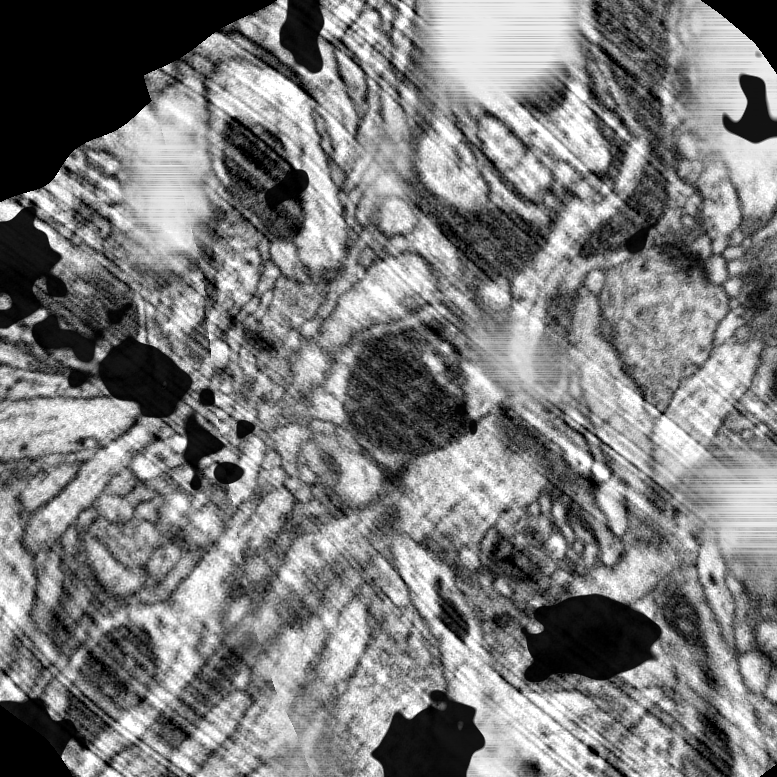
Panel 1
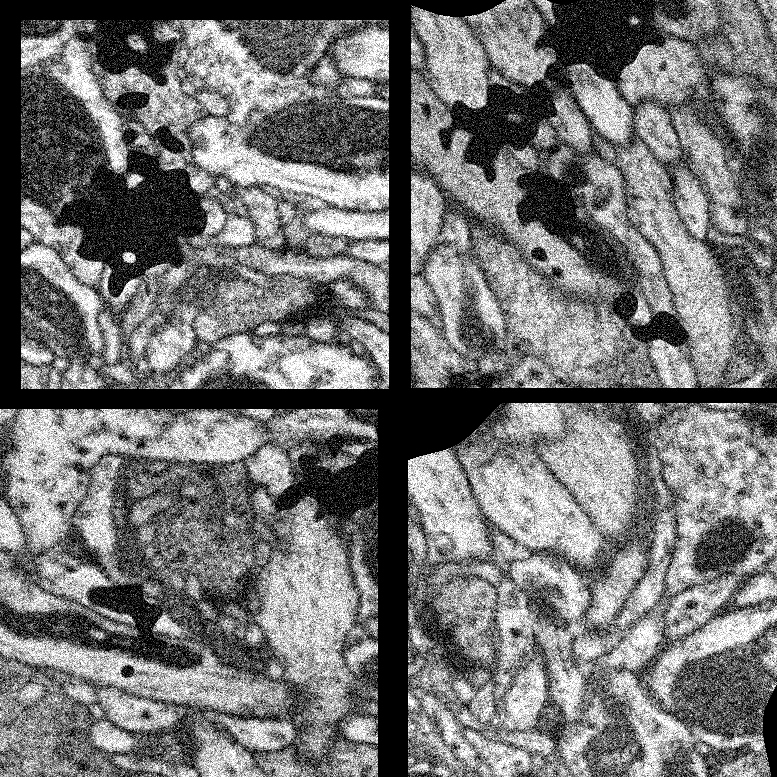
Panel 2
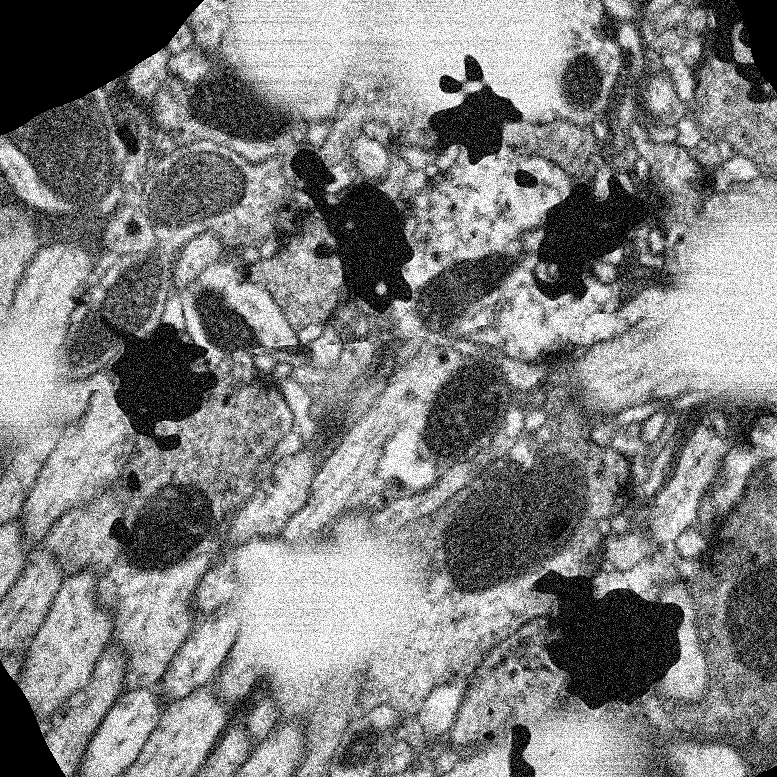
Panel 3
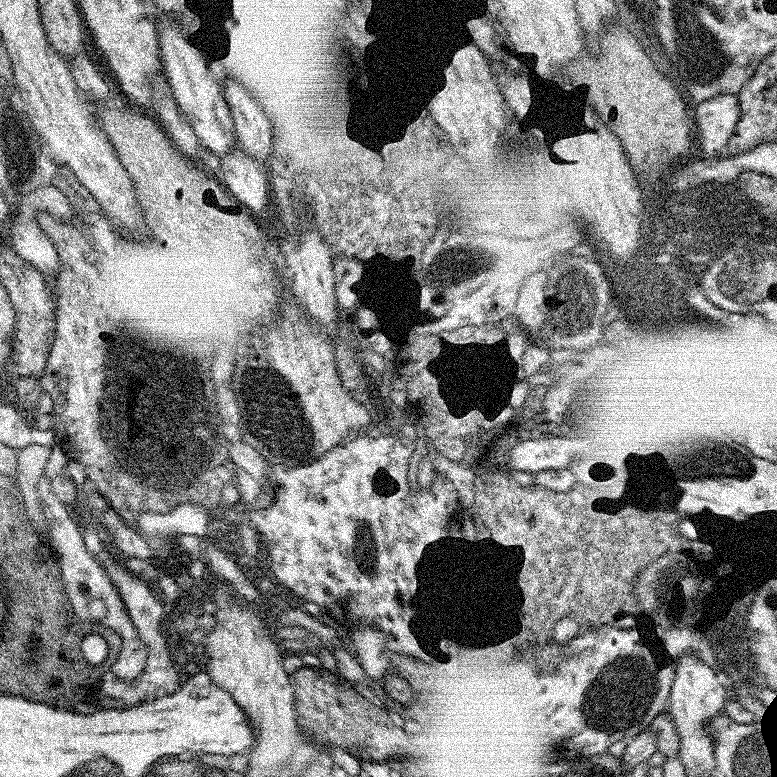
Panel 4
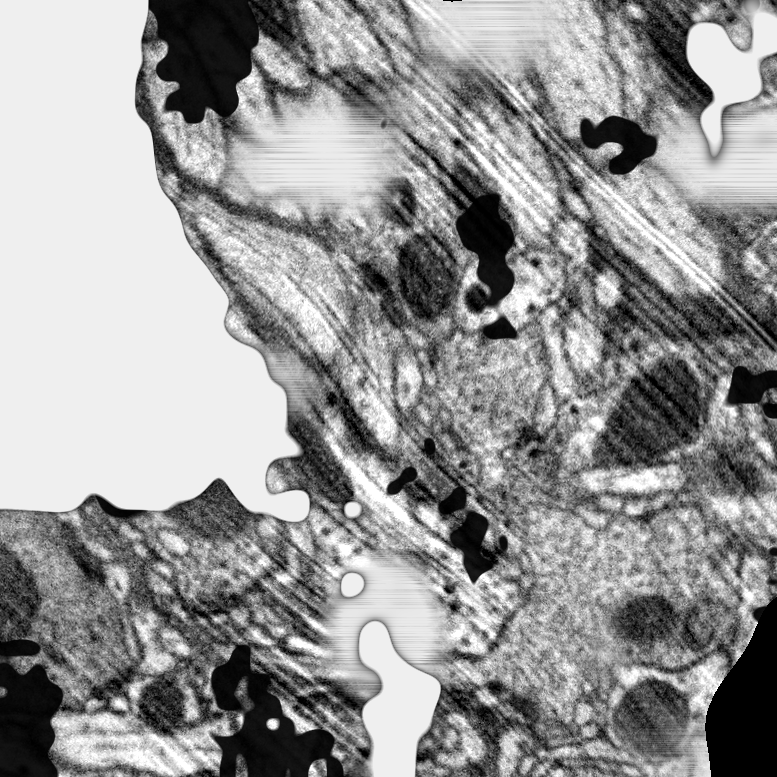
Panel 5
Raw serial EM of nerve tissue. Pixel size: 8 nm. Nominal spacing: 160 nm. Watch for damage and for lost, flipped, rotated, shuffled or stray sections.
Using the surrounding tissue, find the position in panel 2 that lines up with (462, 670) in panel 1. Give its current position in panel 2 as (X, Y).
(147, 424)

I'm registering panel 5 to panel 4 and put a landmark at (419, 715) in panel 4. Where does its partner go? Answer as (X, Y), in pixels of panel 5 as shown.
(464, 708)

